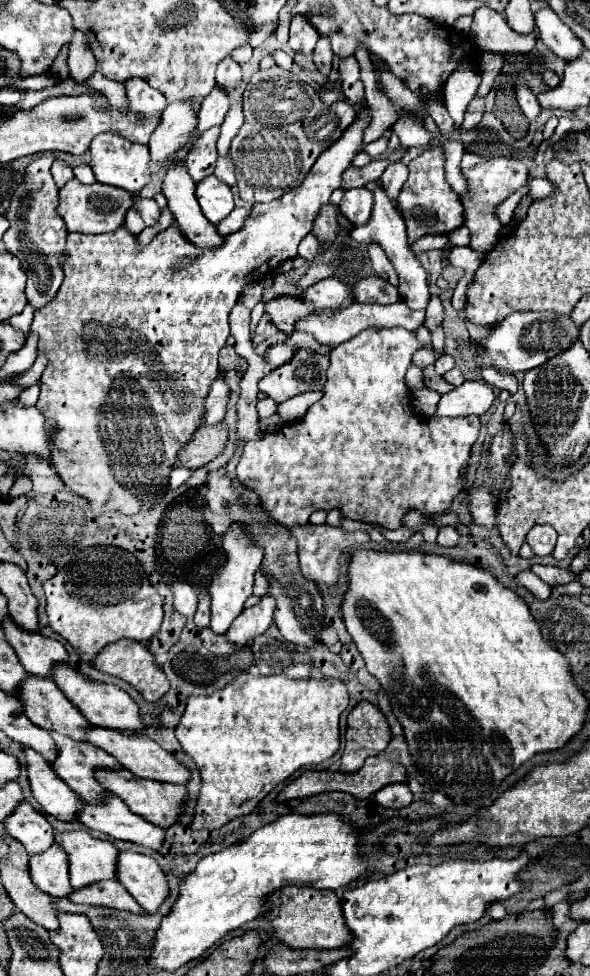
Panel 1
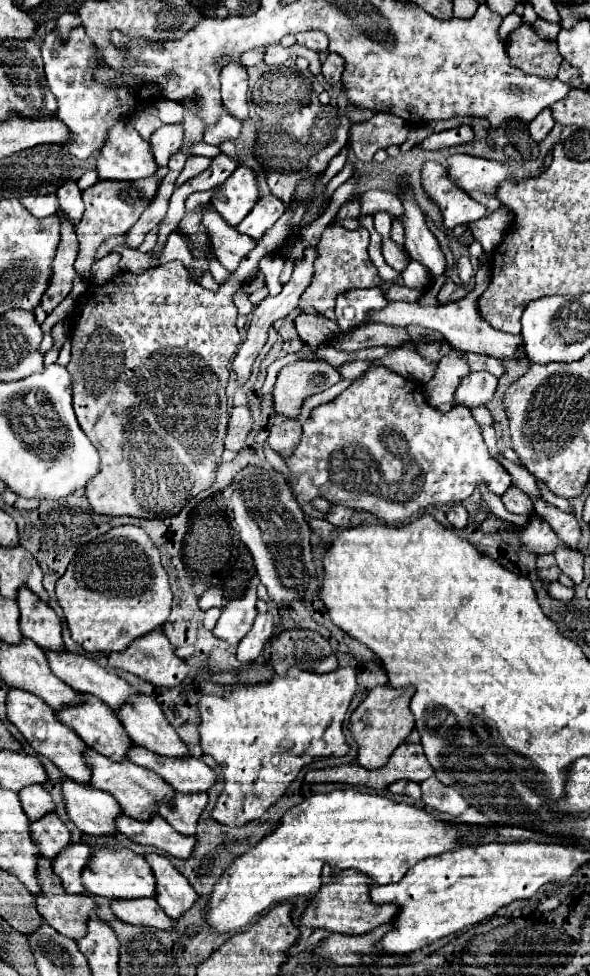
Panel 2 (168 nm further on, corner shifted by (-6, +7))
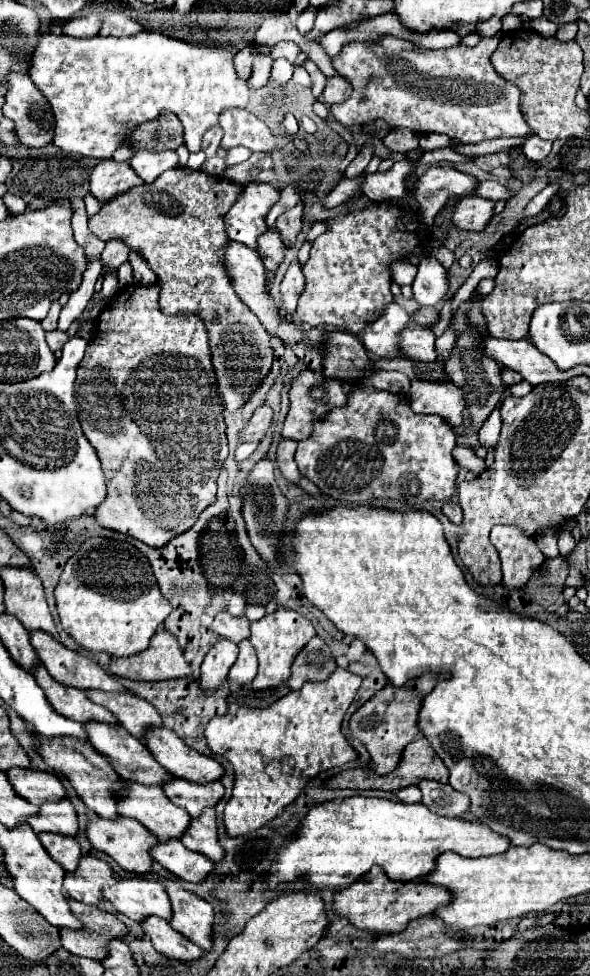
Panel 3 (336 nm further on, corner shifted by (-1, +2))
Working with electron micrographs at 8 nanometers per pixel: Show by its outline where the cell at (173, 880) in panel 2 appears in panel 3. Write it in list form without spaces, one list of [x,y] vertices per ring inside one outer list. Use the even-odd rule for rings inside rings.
[[[165,880],[165,890],[169,894],[169,900],[173,904],[173,918],[171,926],[181,932],[185,938],[201,946],[203,950],[213,948],[213,920],[215,910],[209,902],[195,896],[193,892],[187,892],[179,886],[179,882]]]

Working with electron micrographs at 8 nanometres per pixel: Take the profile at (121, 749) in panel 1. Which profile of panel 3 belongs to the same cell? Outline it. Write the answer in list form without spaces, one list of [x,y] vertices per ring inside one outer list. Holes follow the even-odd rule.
[[[173,778],[171,782],[163,784],[163,790],[173,804],[185,808],[193,818],[201,816],[203,808],[215,806],[225,794],[225,788],[221,782],[193,784],[181,778]]]

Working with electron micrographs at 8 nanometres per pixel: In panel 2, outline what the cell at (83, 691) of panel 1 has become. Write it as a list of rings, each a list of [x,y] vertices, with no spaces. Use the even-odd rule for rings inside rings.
[[[138,693],[122,709],[114,711],[128,737],[148,751],[170,757],[186,757],[188,747],[176,735],[172,725],[166,721],[160,705],[150,695]]]

